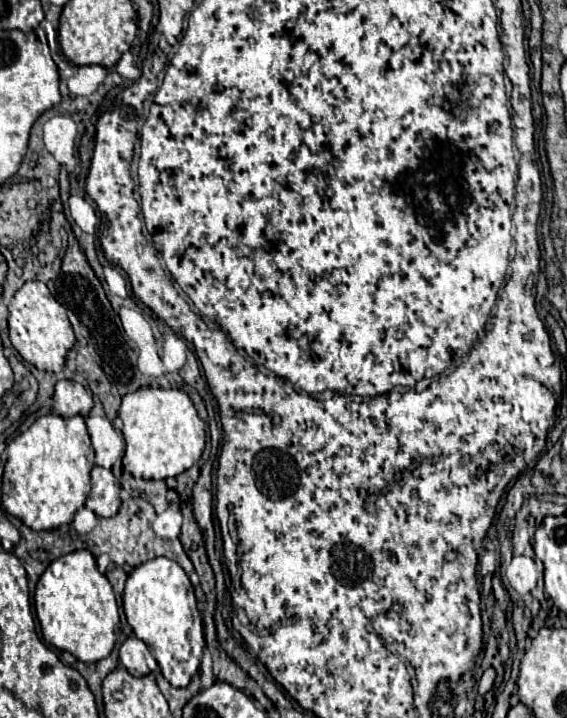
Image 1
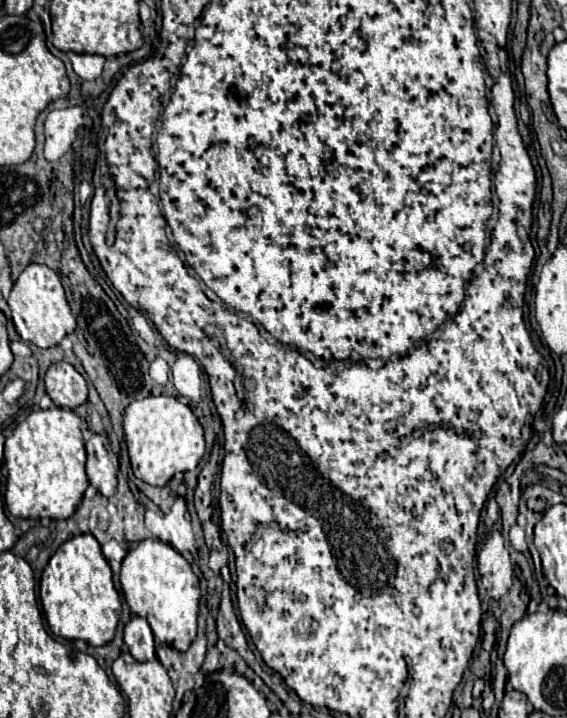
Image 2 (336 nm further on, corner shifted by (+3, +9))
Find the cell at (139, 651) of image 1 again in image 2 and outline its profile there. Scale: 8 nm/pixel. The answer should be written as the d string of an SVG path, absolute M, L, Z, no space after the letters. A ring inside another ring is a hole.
M133 616L129 624L125 626L125 644L129 646L129 652L139 662L147 662L155 656L155 642L153 632L149 628L149 622L141 616Z

